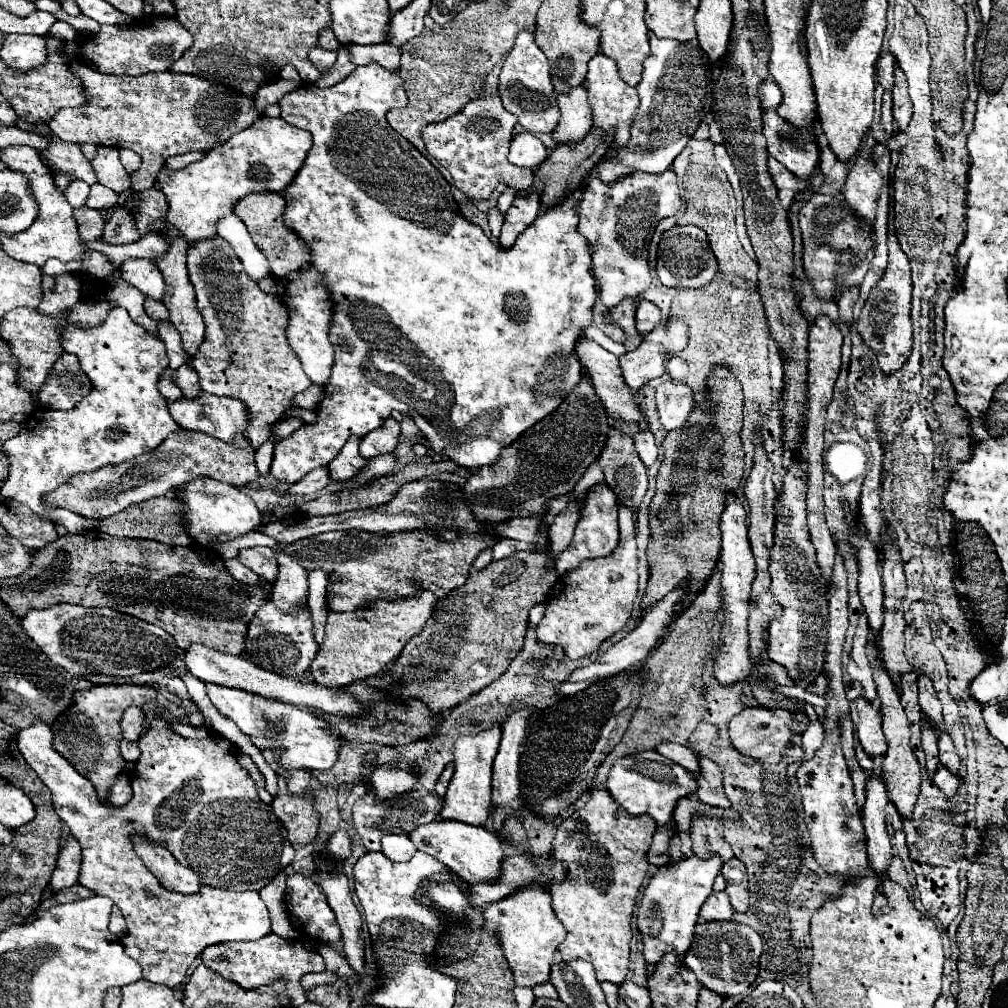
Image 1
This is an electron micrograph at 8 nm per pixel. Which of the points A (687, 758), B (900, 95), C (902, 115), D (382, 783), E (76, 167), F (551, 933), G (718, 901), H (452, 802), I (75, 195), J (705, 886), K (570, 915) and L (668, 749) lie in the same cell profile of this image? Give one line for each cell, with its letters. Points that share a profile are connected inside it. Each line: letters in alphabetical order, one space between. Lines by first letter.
A L
B C
D
E
F
G
H
I
J
K

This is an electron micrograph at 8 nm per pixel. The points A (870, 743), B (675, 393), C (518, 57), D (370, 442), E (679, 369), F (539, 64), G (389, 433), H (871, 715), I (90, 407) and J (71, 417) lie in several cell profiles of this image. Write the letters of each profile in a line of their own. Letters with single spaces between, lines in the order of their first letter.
A H
B
C F
D G
E
I J

